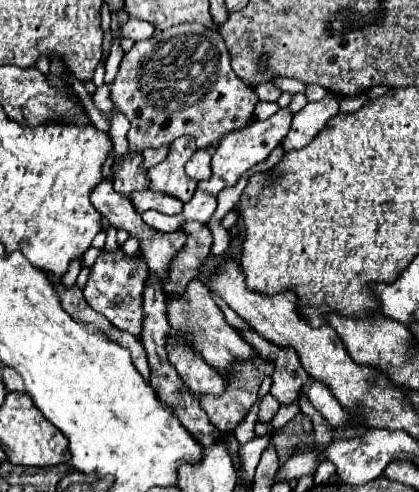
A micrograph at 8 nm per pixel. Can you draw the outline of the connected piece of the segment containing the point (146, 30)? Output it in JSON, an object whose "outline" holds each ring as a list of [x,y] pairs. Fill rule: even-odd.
{"outline":[[[130,19],[124,27],[122,27],[122,35],[130,37],[132,41],[144,41],[144,39],[152,39],[152,35],[156,33],[156,29],[142,19]]]}

